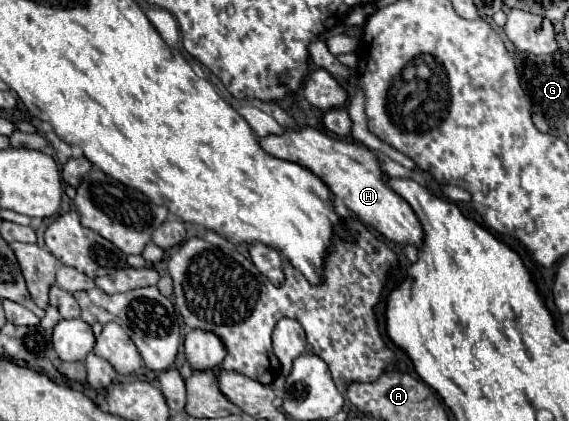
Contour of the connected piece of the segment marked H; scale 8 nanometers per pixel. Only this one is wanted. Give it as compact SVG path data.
M313 127L285 129L279 135L267 135L259 139L259 145L273 157L295 161L311 169L329 187L329 191L359 217L361 223L377 229L387 239L393 239L401 245L421 245L423 229L417 215L413 213L411 205L385 183L375 153L365 145L333 139Z

